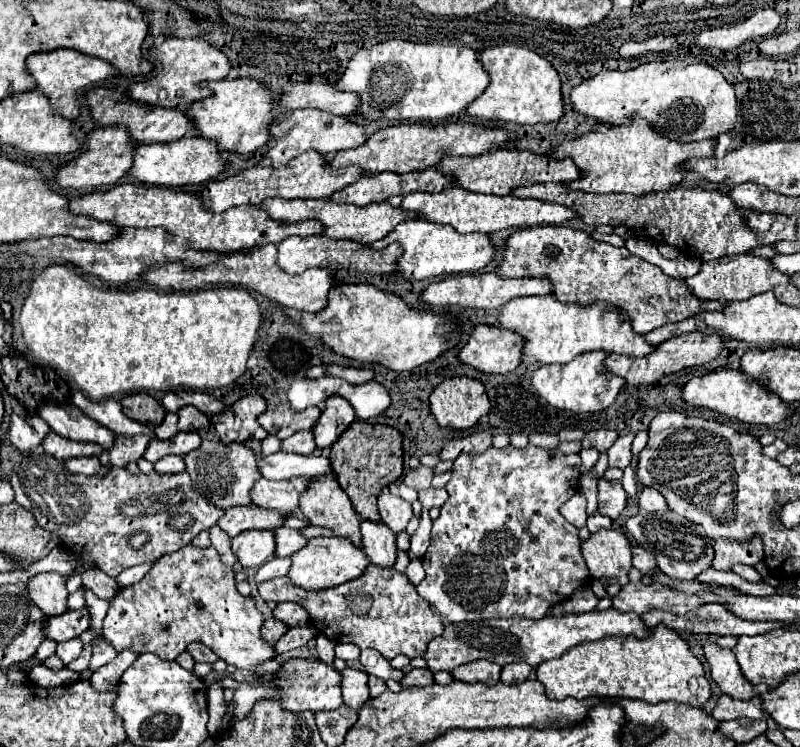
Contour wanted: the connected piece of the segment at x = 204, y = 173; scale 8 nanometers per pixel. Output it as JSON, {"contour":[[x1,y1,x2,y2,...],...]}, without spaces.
{"contour":[[183,136,175,142,163,144,141,144,133,152,133,166,129,168,127,176,139,180,147,186,167,186,177,188,185,184,203,184,213,180,219,172,227,168,225,160,219,158,219,150,211,140,199,136]]}

